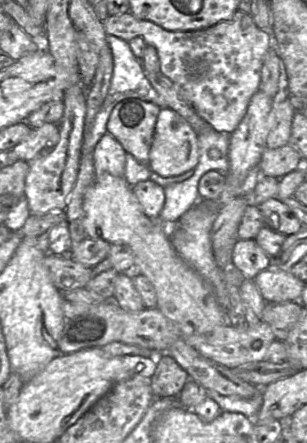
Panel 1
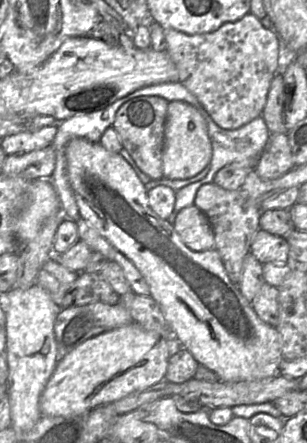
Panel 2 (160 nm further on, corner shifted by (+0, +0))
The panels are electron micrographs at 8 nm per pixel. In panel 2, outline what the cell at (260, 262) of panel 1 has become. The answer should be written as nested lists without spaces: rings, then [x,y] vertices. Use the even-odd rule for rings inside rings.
[[[258,229],[255,233],[250,252],[261,264],[290,261],[290,248],[285,237],[271,234],[263,229]]]

